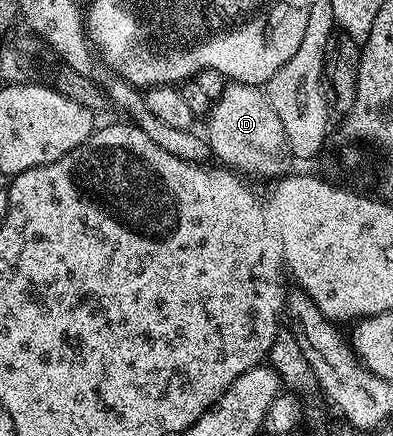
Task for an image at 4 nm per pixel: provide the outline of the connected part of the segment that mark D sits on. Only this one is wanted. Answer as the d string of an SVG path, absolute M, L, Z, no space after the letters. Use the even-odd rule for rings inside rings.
M240 83L226 84L212 102L207 120L209 152L214 158L217 156L221 160L218 162L222 166L249 179L280 179L294 168L292 165L295 165L295 158L287 143L287 131L283 131L283 123L279 120L279 115L275 115L275 107L271 107L269 94L264 88Z

